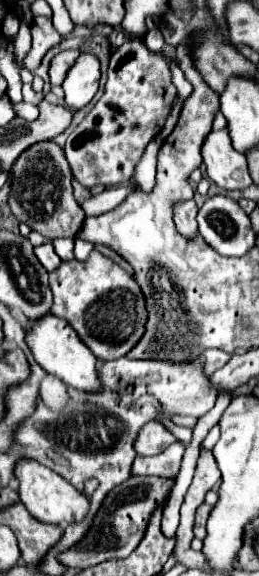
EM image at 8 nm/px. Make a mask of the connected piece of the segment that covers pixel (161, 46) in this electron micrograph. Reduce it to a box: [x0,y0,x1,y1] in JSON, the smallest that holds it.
[146,29,176,59]

